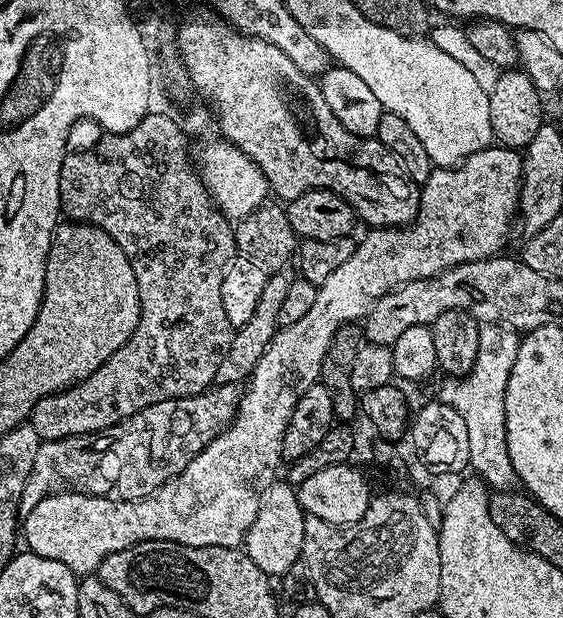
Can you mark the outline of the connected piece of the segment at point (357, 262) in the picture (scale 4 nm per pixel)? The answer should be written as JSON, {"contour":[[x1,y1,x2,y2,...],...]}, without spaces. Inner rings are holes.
{"contour":[[491,146,480,150,476,154,472,154,469,158,463,160,457,168,434,168,430,173,430,177,420,188,417,220,396,228,376,228,367,231,367,236,362,241,359,239,355,243,352,258,348,258,348,262,341,264,324,283,318,285,316,303,312,305,312,310,308,310,308,314,304,314,304,318,300,318,300,322,292,322,292,326,287,328,279,327,278,332,274,335,272,342,268,346,268,350,264,350,264,358,260,358,260,362,256,362,256,370,251,372,248,377,250,389,247,387,242,393,242,400,238,403,238,414,235,416,234,422,227,426,200,454,196,454,196,458,192,458,192,462,188,462,188,466,184,466,184,470,180,475,174,476,167,484,155,490,150,496,145,496,139,500,114,500,111,496,91,496,89,492,75,492,73,490,56,492,52,496,46,496,40,502,36,502,36,506,32,506,32,510,25,513,24,519,21,521,21,535,23,537,26,535,26,544,30,547,27,549,33,555,43,556,44,558,56,558,56,562,64,562,64,566,68,566,68,570,72,570,76,574,94,574,97,573,100,562,104,562,104,558,108,558,108,554,116,554,116,550,128,550,128,546,136,546,140,542,148,542,149,540,176,542,184,546,239,547,245,541,252,522,256,522,256,513,260,510,260,502,264,498,264,494,276,483,277,476,274,475,277,474,278,467,280,467,280,472,284,464,282,459,284,430,288,430,288,422,292,418,292,410,296,410,296,402,314,384,319,383,322,375,324,354,328,354,328,346,332,342,336,330,340,330,345,324,365,321,366,315,372,310,374,303,380,298,384,298,384,294,388,294,392,289,400,287,401,284,407,284,413,280,432,278,461,264,476,262,477,260,487,260,489,256,499,255,505,249,502,247,505,246,506,239,510,236,510,223,513,220,515,223,516,213,518,212,518,196,522,192,522,158,523,153,517,148]]}

